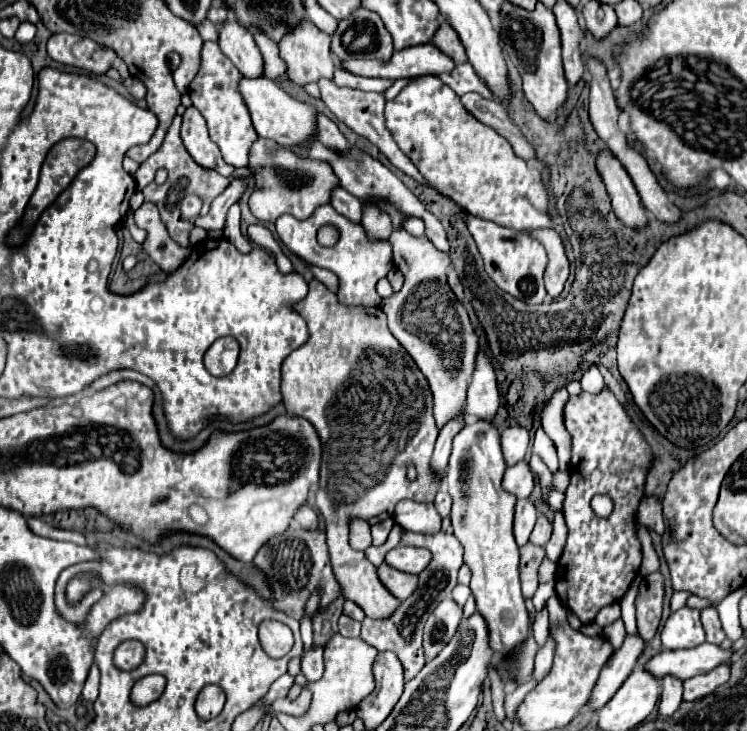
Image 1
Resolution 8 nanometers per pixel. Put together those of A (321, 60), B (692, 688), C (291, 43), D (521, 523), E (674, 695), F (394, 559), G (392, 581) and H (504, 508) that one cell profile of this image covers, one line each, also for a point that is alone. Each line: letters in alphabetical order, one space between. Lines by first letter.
A C
B
D
E
F
G
H

